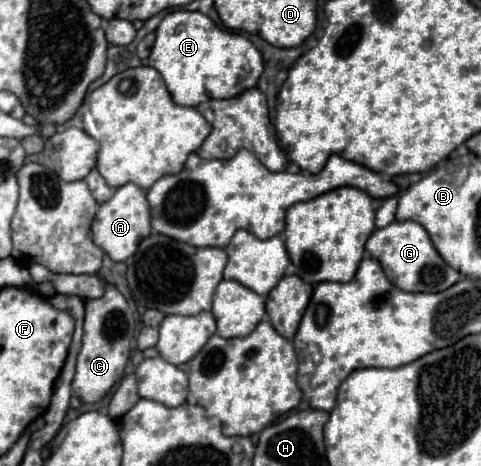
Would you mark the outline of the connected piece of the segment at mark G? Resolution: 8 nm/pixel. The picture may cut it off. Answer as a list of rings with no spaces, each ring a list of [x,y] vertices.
[[[414,220],[392,222],[384,228],[374,230],[366,242],[366,252],[370,252],[370,256],[382,264],[386,278],[406,292],[442,292],[460,280],[458,270],[454,270],[440,258],[424,226]]]

